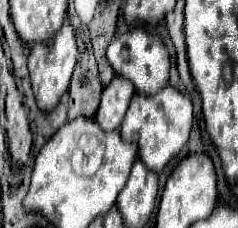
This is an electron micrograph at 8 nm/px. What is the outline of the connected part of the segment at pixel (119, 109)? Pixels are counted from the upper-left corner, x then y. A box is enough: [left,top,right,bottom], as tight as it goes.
[95,76,135,132]

